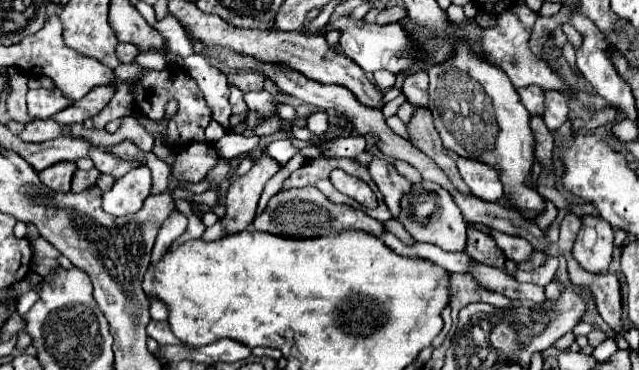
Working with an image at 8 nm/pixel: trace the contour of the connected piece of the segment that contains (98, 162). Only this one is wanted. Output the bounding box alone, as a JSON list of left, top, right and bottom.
[88,145,142,179]

